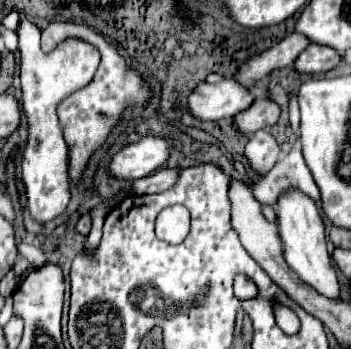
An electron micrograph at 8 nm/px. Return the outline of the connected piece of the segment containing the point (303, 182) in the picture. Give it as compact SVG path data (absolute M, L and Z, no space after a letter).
M294 146L290 150L290 154L282 156L282 160L268 172L268 176L264 180L258 180L252 186L252 190L256 194L254 198L272 208L276 208L280 196L288 188L296 188L296 190L304 192L314 202L320 200L318 186L314 184L312 174L310 174L308 166L304 164L304 158L302 158L302 152L298 146Z

